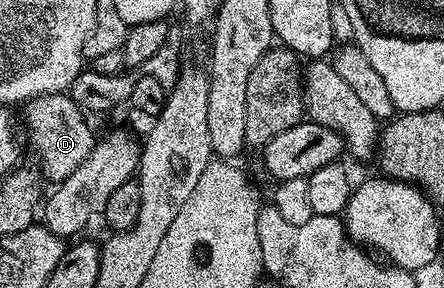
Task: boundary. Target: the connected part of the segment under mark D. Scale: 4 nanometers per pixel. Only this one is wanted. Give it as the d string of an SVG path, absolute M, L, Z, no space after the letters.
M51 92L45 96L35 96L27 101L24 108L24 128L28 131L28 144L34 155L40 159L43 179L59 182L70 178L86 158L94 150L98 139L97 133L92 133L90 125L84 121L85 109L78 107L71 95L62 92Z

